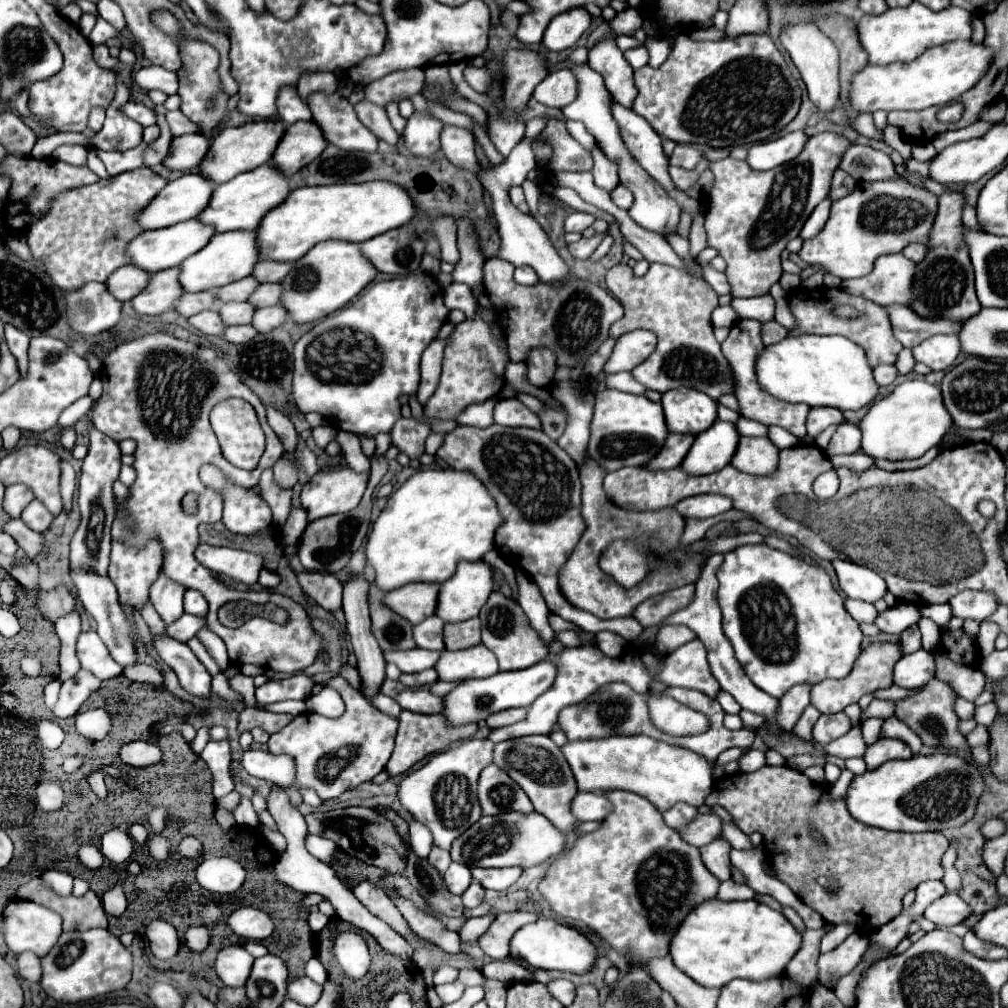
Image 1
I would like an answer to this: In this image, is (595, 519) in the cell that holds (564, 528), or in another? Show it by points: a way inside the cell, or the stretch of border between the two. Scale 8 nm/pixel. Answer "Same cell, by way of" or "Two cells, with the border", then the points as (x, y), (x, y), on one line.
Two cells, with the border (578, 468), (581, 481), (581, 512), (587, 527), (578, 546), (571, 552), (566, 564), (562, 567), (559, 583)

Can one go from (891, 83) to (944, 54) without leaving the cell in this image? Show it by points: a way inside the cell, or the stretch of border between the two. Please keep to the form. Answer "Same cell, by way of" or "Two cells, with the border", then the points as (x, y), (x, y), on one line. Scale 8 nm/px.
Same cell, by way of (922, 88)

